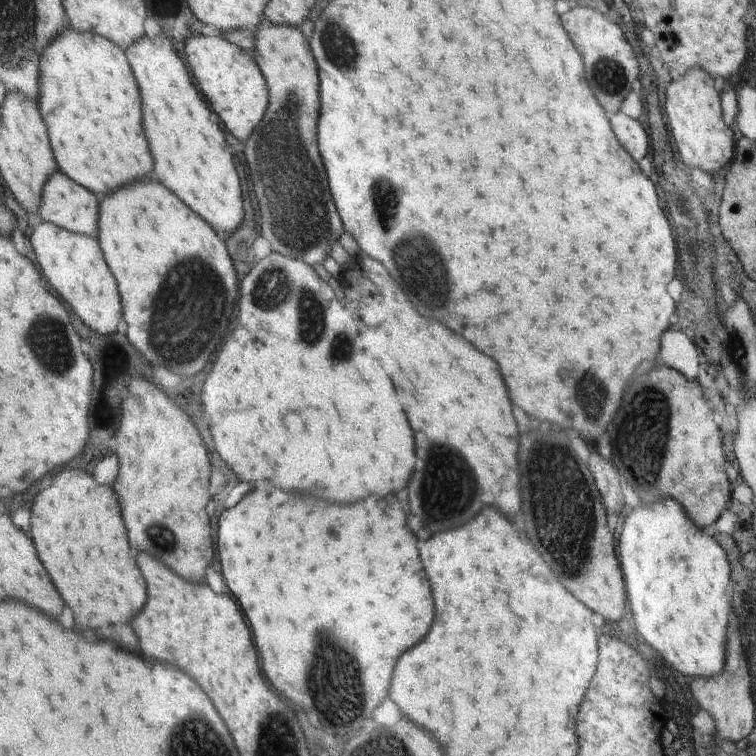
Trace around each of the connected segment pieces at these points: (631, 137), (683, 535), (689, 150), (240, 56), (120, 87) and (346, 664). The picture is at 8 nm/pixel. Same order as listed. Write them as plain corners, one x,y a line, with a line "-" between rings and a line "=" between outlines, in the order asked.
618,111
618,114
614,114
610,118
610,124
612,124
612,130
614,130
618,142
622,146
626,146
626,150
630,150
630,154
634,154
634,158
642,160
644,156
647,156
648,138
638,119
630,118
630,115
=
662,498
662,500
656,500
654,504
644,504
644,506
638,506
634,508
626,522
624,522
624,528
620,534
620,550
622,570
626,570
626,590
630,590
630,610
632,610
632,616
634,616
634,624
638,628
638,632
644,636
644,640
656,650
662,654
662,658
672,666
676,668
678,672
682,672
684,676
690,676
696,680
696,678
704,678
704,680
710,680
710,678
716,678
722,674
722,670
725,669
724,664
724,648
726,648
726,628
728,628
728,614
730,614
730,604
728,604
728,598
726,598
726,586
730,582
730,566
728,566
728,558
726,558
726,552
722,550
722,546
708,534
704,532
702,528
696,528
690,518
684,514
682,506
676,504
676,500
672,498
=
694,67
679,80
670,81
666,87
666,118
672,138
680,152
684,166
700,167
714,173
722,164
730,162
734,150
732,130
723,121
722,106
714,88
712,75
703,68
=
192,36
186,39
186,54
190,66
201,86
202,94
210,106
221,116
222,124
236,138
246,140
258,122
264,118
269,103
269,90
266,79
257,65
256,57
241,47
220,36
=
64,26
62,32
54,38
54,42
50,42
46,46
46,56
42,58
42,114
46,114
45,121
50,122
50,134
52,134
52,142
54,144
54,150
57,154
58,162
60,163
60,170
70,175
76,182
79,182
83,187
86,186
95,195
98,194
110,194
116,188
120,189
120,186
124,186
126,182
132,182
132,180
138,180
142,176
146,176
150,170
152,170
152,156
150,156
150,150
148,150
148,140
144,136
144,130
142,130
142,102
140,102
140,90
138,90
138,84
134,80
134,74
126,62
126,56
124,52
114,44
110,42
108,38
100,36
100,34
92,34
92,32
80,32
72,26
=
254,490
248,492
232,510
222,512
218,524
218,556
222,560
222,574
234,598
242,602
242,610
246,610
246,618
250,618
250,628
254,630
254,642
258,642
258,652
264,654
262,664
266,666
266,676
290,700
294,700
304,708
312,708
320,716
322,724
332,728
338,736
342,734
354,736
362,728
362,724
372,716
372,712
378,708
384,696
388,696
392,670
400,654
412,648
414,644
418,644
434,624
434,592
430,592
430,582
426,578
422,560
418,556
418,542
422,542
422,538
418,538
418,530
410,526
410,506
406,506
406,498
396,498
392,494
384,498
380,496
366,498
362,504
330,504
314,496
288,494
288,492
266,494
262,490

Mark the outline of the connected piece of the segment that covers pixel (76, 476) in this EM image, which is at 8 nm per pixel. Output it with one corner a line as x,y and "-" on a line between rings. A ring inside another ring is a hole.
68,470
60,474
56,482
38,496
34,506
32,536
34,536
34,542
38,542
38,552
42,554
42,560
46,562
46,568
50,570
54,582
58,582
62,596
78,612
78,626
92,627
98,636
98,630
102,630
104,626
114,626
114,624
129,626
130,618
144,608
146,596
148,596
146,582
134,558
130,556
126,526
122,522
116,496
108,486
100,486
90,474
82,470
-
72,554
78,554
78,574
70,572
70,576
66,576
66,556
72,556

